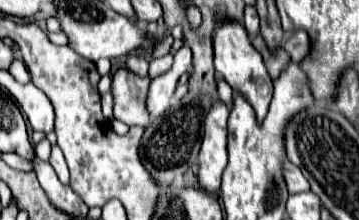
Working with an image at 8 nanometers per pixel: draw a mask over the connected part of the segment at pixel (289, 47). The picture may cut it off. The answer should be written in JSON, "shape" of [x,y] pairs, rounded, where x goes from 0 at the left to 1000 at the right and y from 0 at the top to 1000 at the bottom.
{"shape":[[[825,136],[825,155],[797,182],[791,227],[808,245],[813,273],[852,273],[869,227],[869,182],[847,136]]]}

